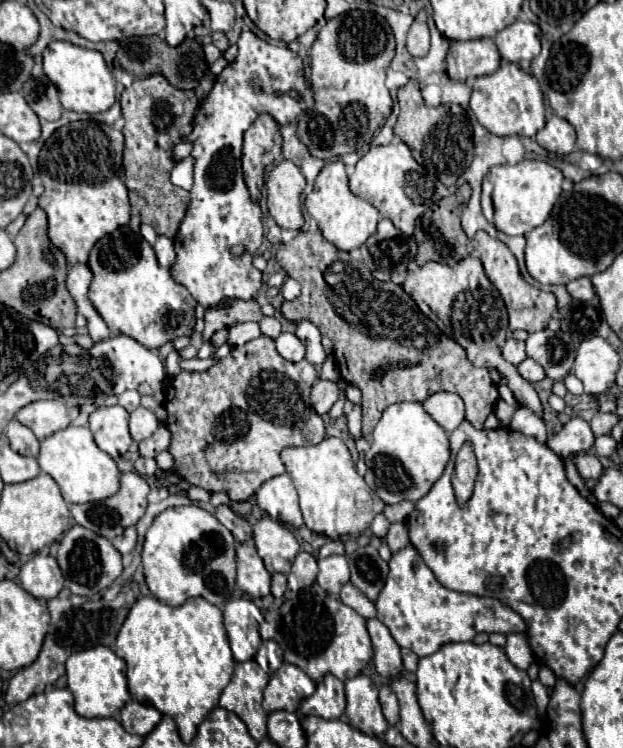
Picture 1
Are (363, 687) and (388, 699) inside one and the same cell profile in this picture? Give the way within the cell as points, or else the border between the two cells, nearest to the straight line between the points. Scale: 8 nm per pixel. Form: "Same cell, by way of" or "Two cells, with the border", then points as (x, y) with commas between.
Two cells, with the border (379, 686), (378, 698), (382, 707), (382, 712), (384, 713), (384, 718), (386, 718), (388, 724), (391, 725)

